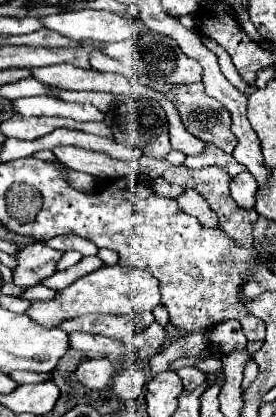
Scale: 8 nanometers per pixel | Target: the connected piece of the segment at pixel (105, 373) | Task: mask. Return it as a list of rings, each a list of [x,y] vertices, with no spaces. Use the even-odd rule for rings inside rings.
[[[107,357],[83,361],[83,363],[75,369],[77,379],[79,379],[85,387],[91,387],[91,389],[103,389],[103,387],[107,387],[107,385],[113,381],[115,373],[117,373],[115,363],[113,363],[111,359],[107,359]]]

